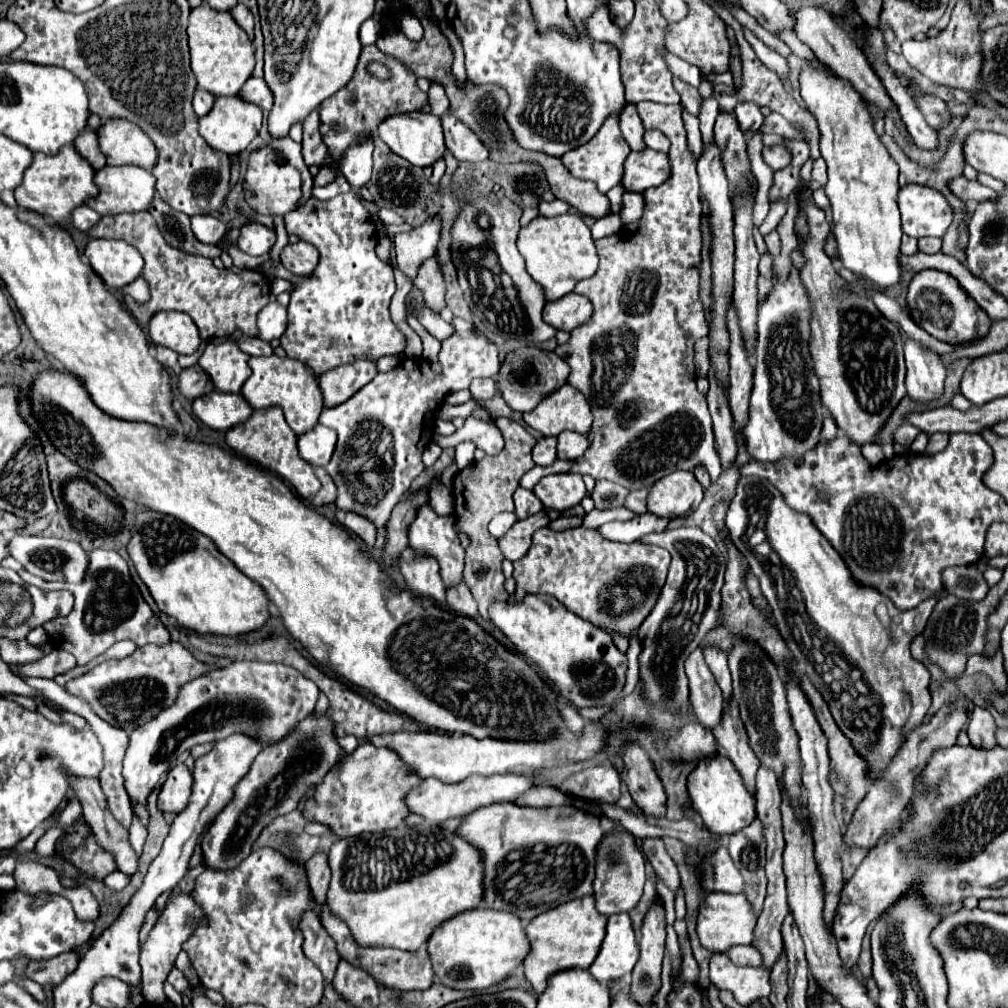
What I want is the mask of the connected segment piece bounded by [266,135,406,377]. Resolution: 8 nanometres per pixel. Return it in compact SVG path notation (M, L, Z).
M364 135L364 139L354 141L338 161L340 171L352 185L354 193L338 195L330 201L318 201L312 197L292 213L284 215L286 231L318 249L320 263L314 275L304 279L292 277L284 267L274 271L266 269L266 273L298 283L290 295L290 305L286 309L288 327L280 337L280 345L290 359L302 361L316 377L340 365L354 363L356 359L376 361L386 355L396 355L404 351L406 345L404 335L392 323L388 313L390 299L396 291L394 267L378 259L374 253L376 229L358 199L360 187L372 175L372 149L372 137Z

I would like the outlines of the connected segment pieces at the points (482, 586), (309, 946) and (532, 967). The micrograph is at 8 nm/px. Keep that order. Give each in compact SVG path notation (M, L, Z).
M502 417L496 421L498 429L504 435L504 453L496 457L484 457L482 461L476 461L462 469L456 479L454 479L454 505L456 505L456 517L458 525L464 533L470 537L470 547L466 549L466 569L464 569L464 581L470 587L476 603L480 617L484 621L490 621L488 617L488 607L494 601L508 601L508 593L504 589L504 575L500 569L500 563L504 555L500 553L496 539L488 533L488 523L494 515L504 513L504 511L514 511L512 503L512 493L518 487L520 477L534 467L532 461L532 447L534 447L534 437L518 423Z
M312 911L304 921L300 921L300 929L304 933L304 953L306 957L322 971L324 981L332 983L336 967L340 963L340 955L336 951L336 943L328 937L326 929L322 927L318 913Z
M586 895L568 903L562 903L538 917L534 917L528 927L526 935L530 939L530 953L524 957L524 977L530 983L532 991L540 995L546 989L546 981L550 975L564 971L564 969L588 969L598 955L600 943L604 939L606 917L596 913L594 897Z

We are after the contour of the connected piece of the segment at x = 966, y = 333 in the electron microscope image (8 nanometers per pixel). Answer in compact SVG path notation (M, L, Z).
M926 269L912 277L908 285L906 307L912 321L918 327L946 343L962 343L974 337L984 337L992 325L992 321L988 321L988 315L982 309L978 309L976 301L968 297L960 283L952 275L938 269Z

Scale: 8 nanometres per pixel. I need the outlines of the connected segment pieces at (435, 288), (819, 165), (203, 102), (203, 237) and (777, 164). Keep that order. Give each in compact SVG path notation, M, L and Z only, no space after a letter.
M426 259L420 265L418 277L416 277L414 283L422 289L428 309L432 309L434 313L440 313L446 307L446 301L444 301L446 285L444 285L442 273L440 273L440 269L436 265L436 259Z
M822 157L814 161L812 179L814 179L814 181L818 181L820 185L826 185L826 165L824 165L824 159L822 159Z
M196 89L194 93L194 99L192 99L192 105L194 105L194 111L196 115L206 115L210 109L212 109L212 103L214 103L214 95L204 91L204 89Z
M196 215L196 217L192 217L192 231L198 241L214 245L226 233L226 223L222 223L220 219L216 219L212 215Z
M774 145L774 147L764 147L762 149L762 159L768 167L776 169L784 169L790 163L790 153L786 147L782 145Z

